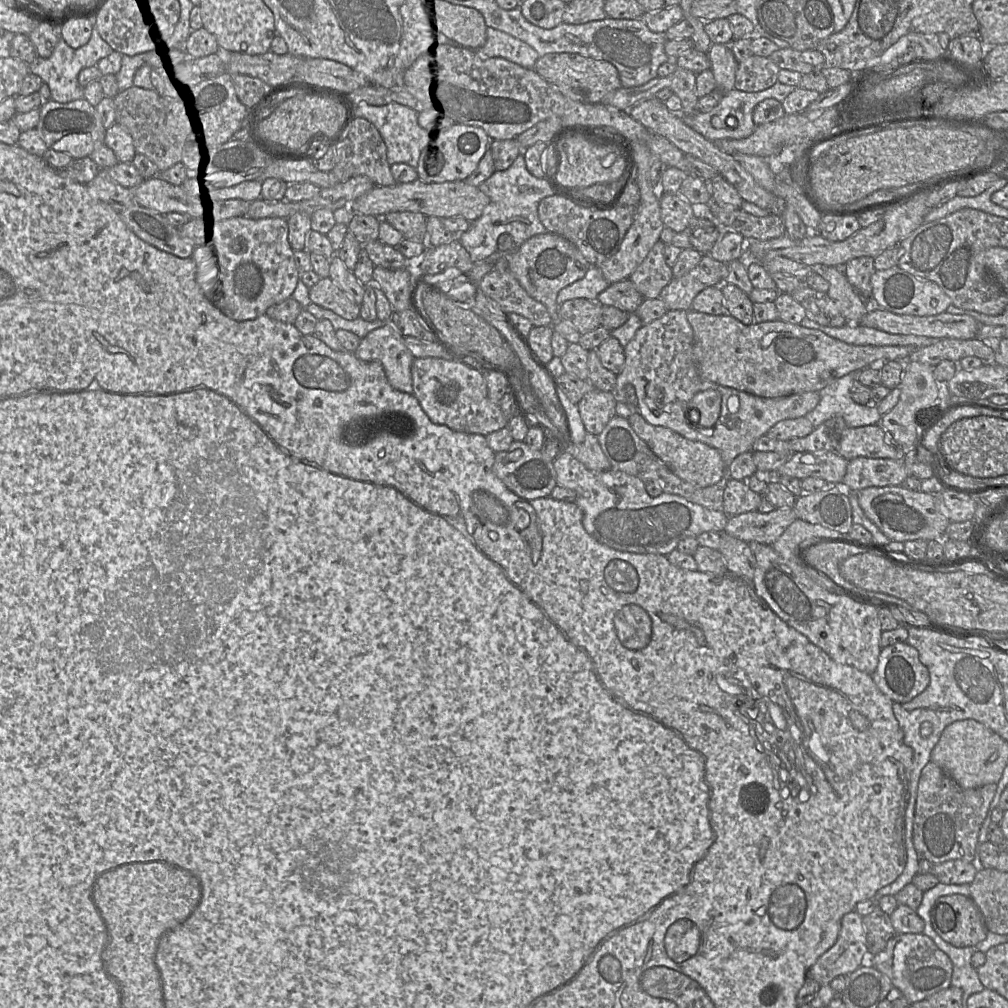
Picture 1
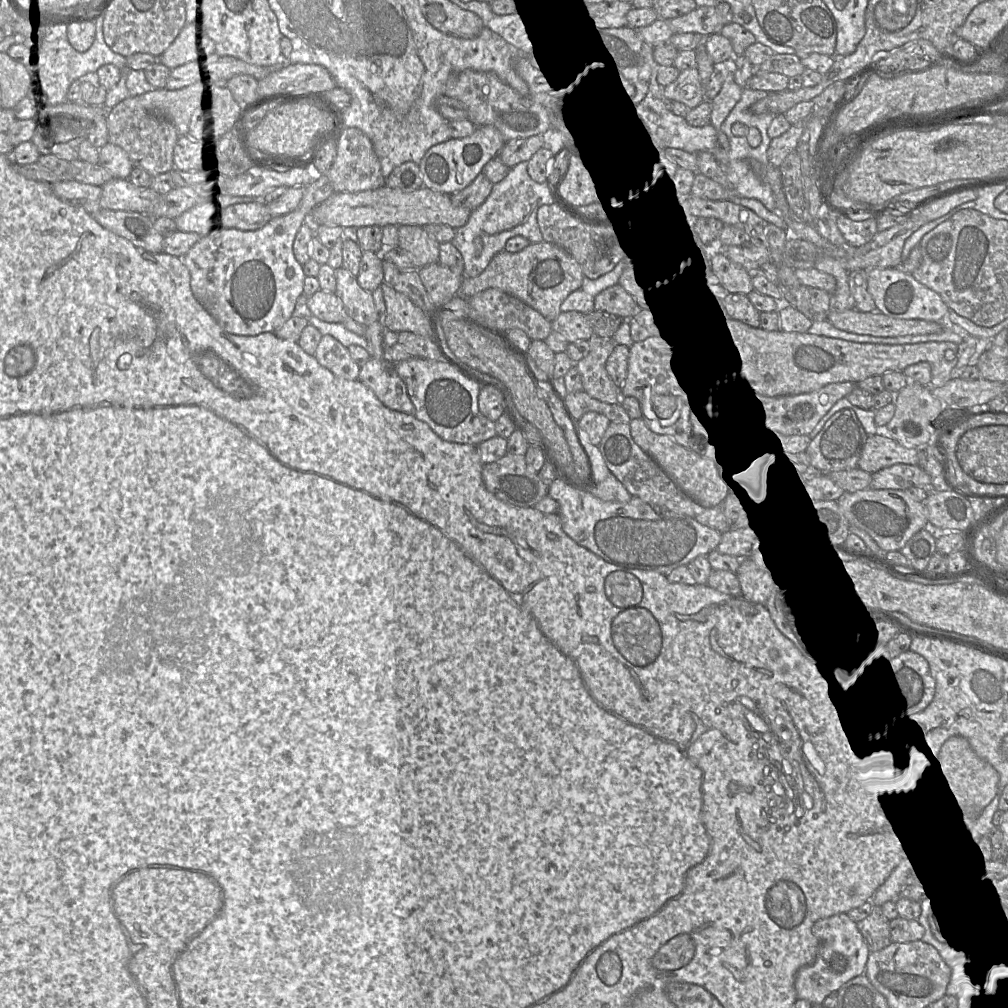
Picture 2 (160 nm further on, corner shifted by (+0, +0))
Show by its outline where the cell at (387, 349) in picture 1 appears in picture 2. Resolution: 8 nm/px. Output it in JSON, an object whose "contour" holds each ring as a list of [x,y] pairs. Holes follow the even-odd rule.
{"contour":[[[370,358],[360,367],[359,380],[388,408],[414,415],[415,407],[407,387],[391,363]]]}

